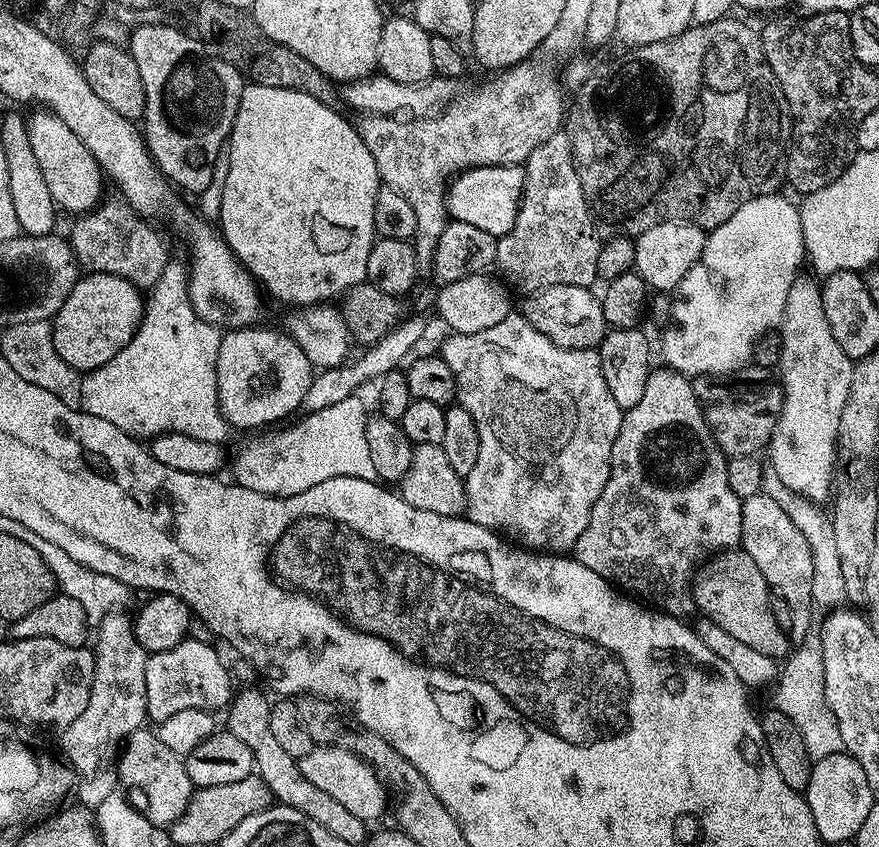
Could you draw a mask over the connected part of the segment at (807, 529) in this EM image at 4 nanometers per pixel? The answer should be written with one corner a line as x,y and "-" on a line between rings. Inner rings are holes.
771,470
765,471
762,490
770,498
774,498
774,502
778,502
778,506
782,506
782,510
786,510
790,522
794,522
794,526
798,526
798,530
802,530
806,542
810,542
810,554
814,558
814,578
810,578
810,594
813,605
817,609
824,608
823,610
835,610
841,607
848,600
848,595
842,579
842,569
838,563
834,526
829,513
821,510
805,496
794,494
794,490
790,490
790,486
786,486
782,482
782,478
778,478
778,474

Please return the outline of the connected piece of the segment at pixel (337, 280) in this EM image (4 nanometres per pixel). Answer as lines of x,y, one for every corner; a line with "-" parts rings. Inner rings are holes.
255,82
245,83
242,98
238,102
238,114
234,118
232,134
228,137
227,146
230,152
230,170
223,187
222,208
218,219
218,231
224,237
230,250
243,264
245,270
265,293
268,292
280,304
288,306
311,306
332,302
343,297
355,284
367,281
366,262
370,258
372,245
376,243
376,227
374,226
374,198
382,187
378,174
378,166
374,166
374,157
366,150
366,142
362,142
357,125
352,124
344,116
335,112
332,104
323,104
305,92
296,92
293,88
266,86

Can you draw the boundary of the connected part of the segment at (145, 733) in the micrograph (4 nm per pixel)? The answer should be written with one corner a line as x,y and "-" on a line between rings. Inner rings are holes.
145,726
135,728
122,745
118,756
118,776
132,788
137,788
144,795
142,811
156,830
167,829
186,810
190,802
194,785
190,774
186,774
184,757
174,754
162,743
162,738
152,729

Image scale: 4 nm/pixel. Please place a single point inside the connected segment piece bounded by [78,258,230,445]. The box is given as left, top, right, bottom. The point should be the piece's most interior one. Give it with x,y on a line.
164,380

